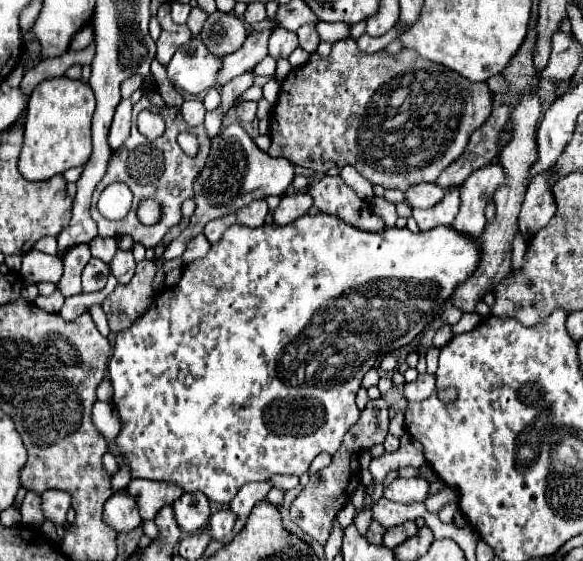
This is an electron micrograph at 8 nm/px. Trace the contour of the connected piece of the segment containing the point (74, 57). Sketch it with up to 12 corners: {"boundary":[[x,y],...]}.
{"boundary":[[94,43],[66,51],[26,71],[22,87],[30,93],[40,81],[64,75],[70,65],[90,65]]}

